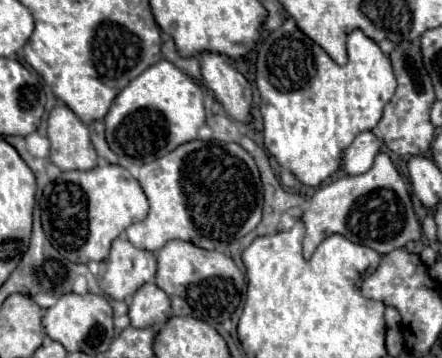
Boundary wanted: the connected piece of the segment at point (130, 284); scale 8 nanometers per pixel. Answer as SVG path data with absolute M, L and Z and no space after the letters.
M125 235L117 237L111 245L111 253L101 261L99 287L117 301L131 297L141 285L155 279L157 261L151 251L133 247Z

